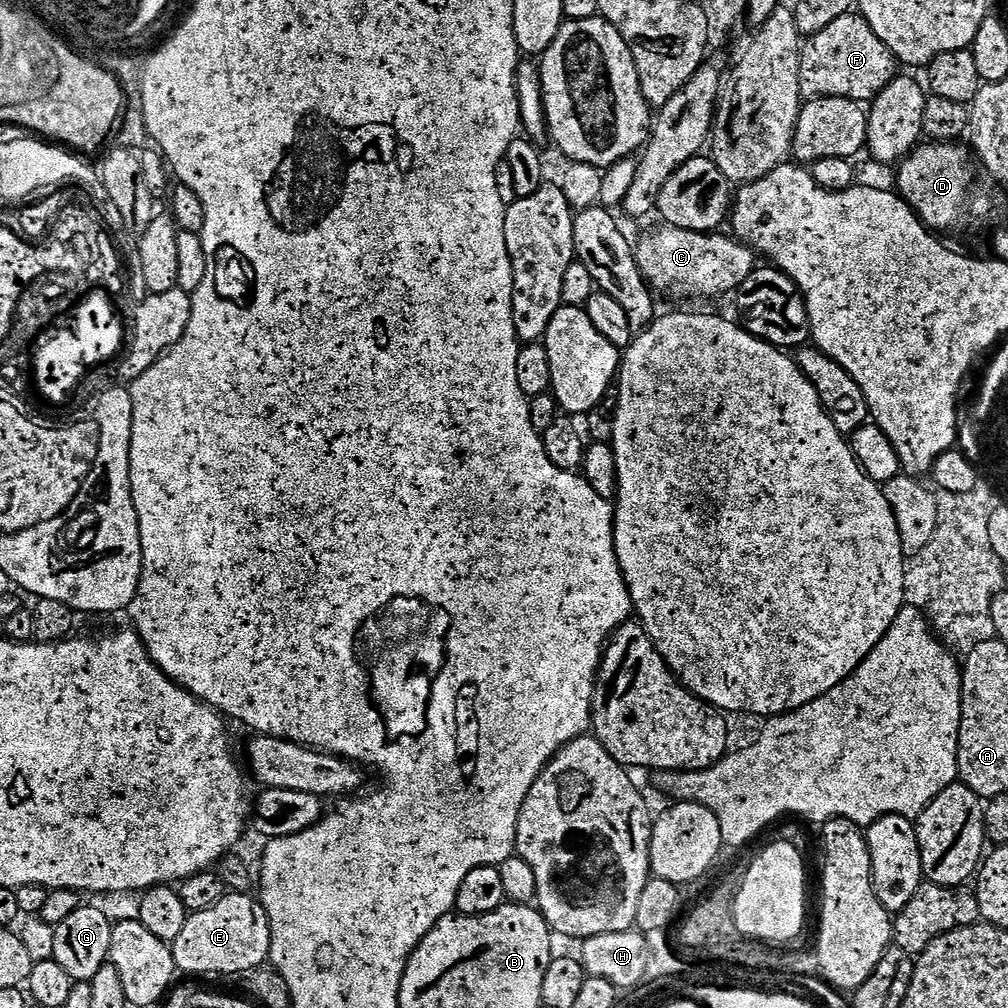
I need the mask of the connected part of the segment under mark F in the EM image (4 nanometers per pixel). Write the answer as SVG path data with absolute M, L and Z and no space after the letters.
M849 14L830 22L826 30L803 45L802 51L800 91L808 98L841 96L847 100L871 102L898 75L896 57L859 14Z

